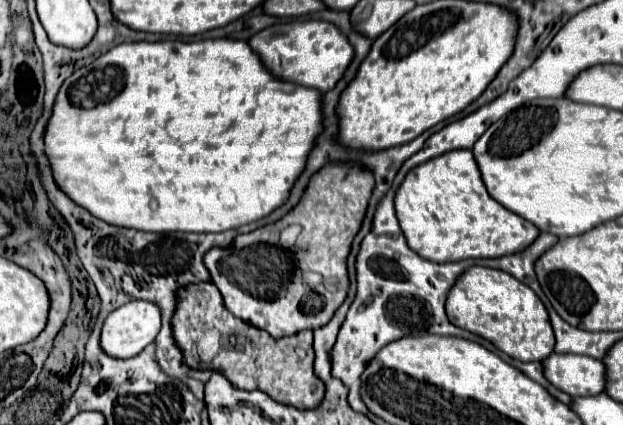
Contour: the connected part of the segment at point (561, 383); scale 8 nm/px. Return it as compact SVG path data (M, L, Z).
M553 352L543 360L543 376L573 398L605 390L605 366L591 356Z

